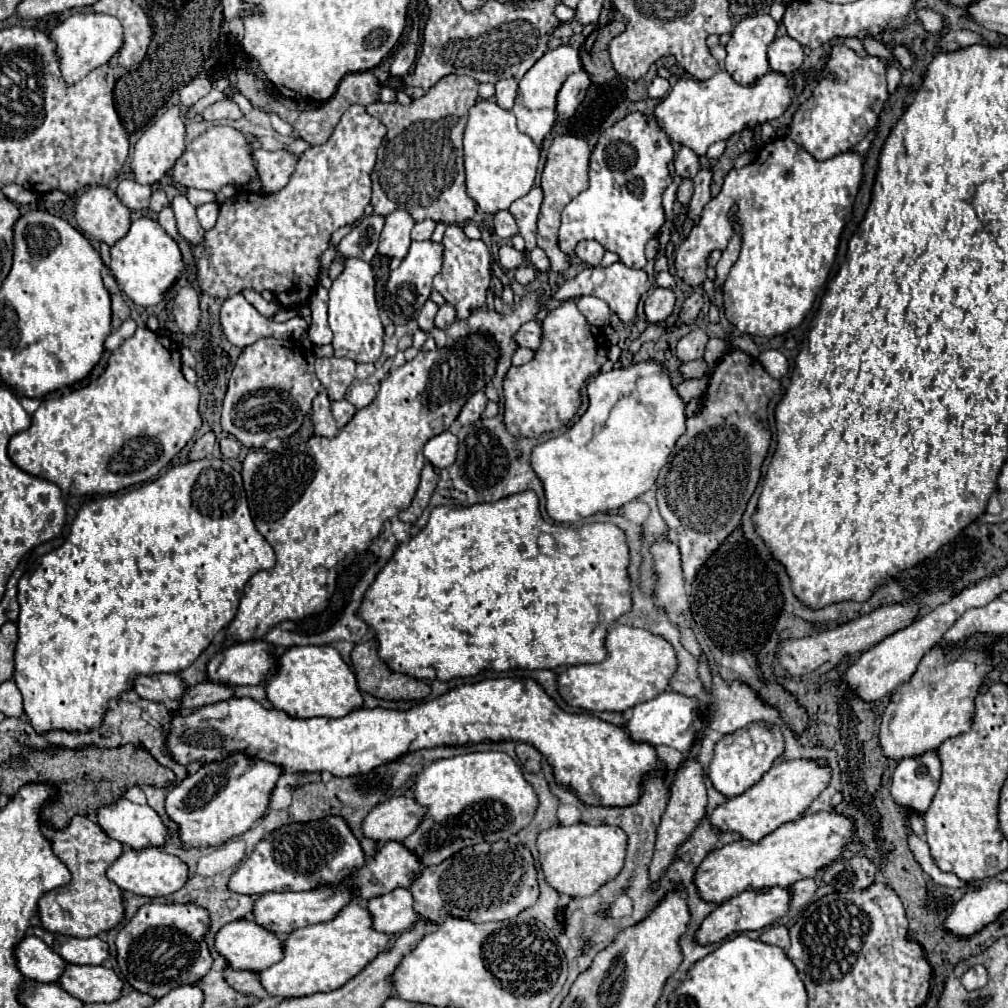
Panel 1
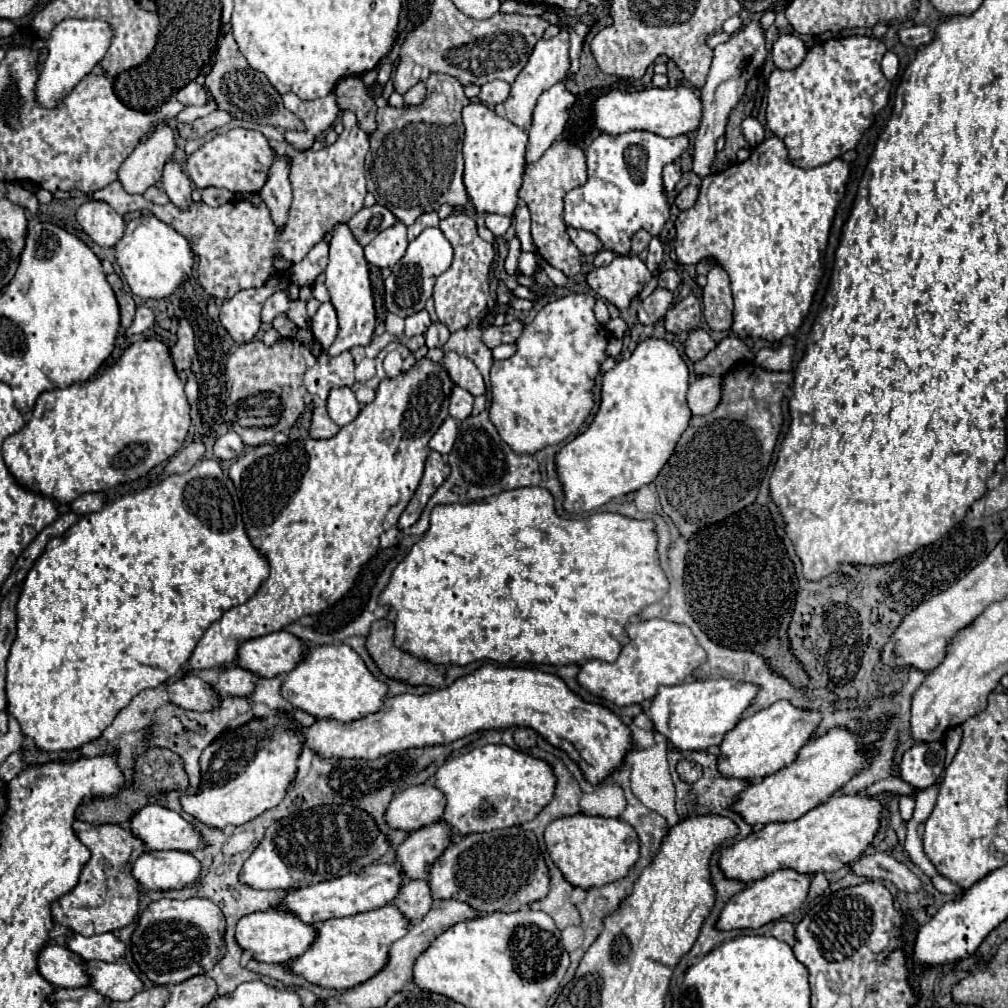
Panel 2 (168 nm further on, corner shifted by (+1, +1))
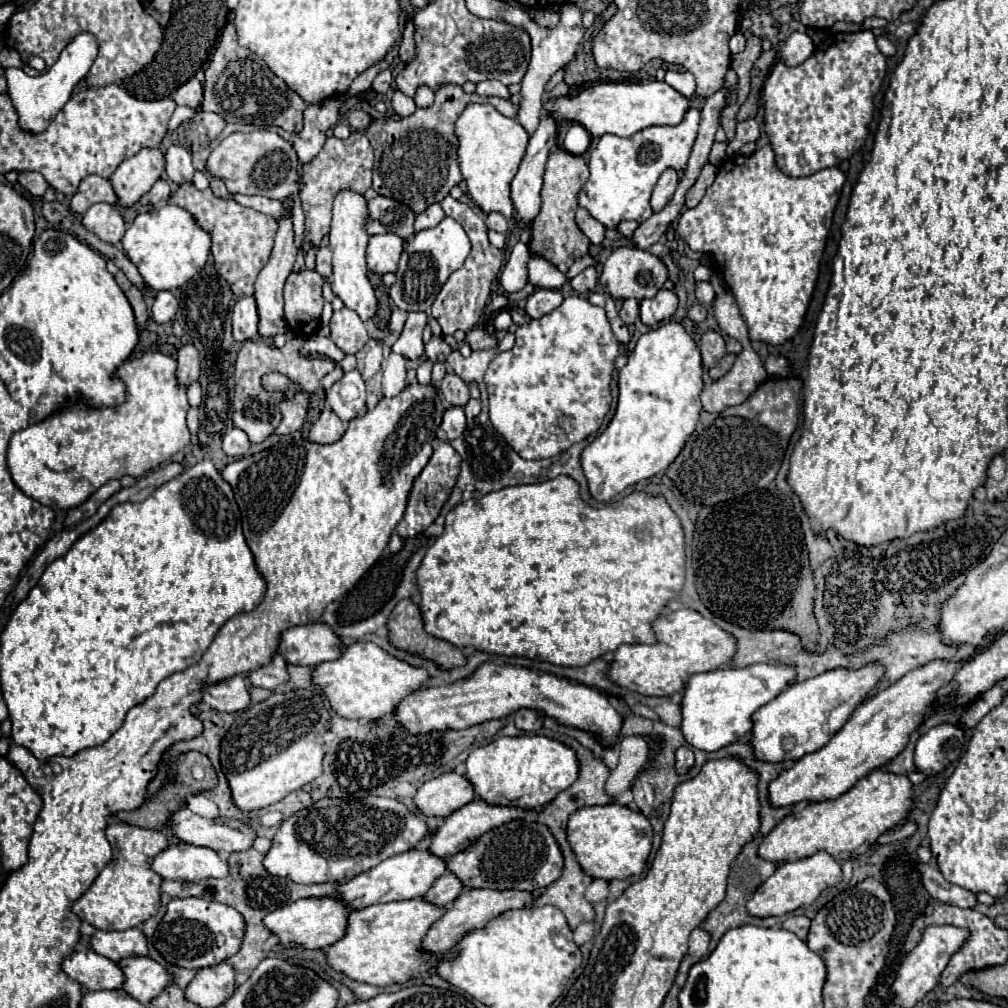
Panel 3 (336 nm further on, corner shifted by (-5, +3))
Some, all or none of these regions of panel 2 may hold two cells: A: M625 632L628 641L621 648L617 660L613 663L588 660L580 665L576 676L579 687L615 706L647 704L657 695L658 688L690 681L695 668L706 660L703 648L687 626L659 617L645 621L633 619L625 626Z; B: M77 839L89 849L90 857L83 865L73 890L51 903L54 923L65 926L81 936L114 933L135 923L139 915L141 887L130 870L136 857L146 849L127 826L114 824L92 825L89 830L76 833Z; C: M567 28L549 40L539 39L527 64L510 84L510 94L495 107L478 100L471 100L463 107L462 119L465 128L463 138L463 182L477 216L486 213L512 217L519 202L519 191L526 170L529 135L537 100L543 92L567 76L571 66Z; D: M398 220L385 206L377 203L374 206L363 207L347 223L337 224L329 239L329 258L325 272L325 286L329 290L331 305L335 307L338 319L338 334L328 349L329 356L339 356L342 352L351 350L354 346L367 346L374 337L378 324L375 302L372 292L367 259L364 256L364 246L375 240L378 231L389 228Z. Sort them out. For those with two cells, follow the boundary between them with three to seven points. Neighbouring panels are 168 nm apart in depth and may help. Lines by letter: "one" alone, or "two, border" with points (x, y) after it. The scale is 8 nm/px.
A: one
B: one
C: two, border (494, 107), (494, 110), (499, 115), (506, 117), (527, 131)
D: two, border (346, 223), (350, 233), (363, 247)

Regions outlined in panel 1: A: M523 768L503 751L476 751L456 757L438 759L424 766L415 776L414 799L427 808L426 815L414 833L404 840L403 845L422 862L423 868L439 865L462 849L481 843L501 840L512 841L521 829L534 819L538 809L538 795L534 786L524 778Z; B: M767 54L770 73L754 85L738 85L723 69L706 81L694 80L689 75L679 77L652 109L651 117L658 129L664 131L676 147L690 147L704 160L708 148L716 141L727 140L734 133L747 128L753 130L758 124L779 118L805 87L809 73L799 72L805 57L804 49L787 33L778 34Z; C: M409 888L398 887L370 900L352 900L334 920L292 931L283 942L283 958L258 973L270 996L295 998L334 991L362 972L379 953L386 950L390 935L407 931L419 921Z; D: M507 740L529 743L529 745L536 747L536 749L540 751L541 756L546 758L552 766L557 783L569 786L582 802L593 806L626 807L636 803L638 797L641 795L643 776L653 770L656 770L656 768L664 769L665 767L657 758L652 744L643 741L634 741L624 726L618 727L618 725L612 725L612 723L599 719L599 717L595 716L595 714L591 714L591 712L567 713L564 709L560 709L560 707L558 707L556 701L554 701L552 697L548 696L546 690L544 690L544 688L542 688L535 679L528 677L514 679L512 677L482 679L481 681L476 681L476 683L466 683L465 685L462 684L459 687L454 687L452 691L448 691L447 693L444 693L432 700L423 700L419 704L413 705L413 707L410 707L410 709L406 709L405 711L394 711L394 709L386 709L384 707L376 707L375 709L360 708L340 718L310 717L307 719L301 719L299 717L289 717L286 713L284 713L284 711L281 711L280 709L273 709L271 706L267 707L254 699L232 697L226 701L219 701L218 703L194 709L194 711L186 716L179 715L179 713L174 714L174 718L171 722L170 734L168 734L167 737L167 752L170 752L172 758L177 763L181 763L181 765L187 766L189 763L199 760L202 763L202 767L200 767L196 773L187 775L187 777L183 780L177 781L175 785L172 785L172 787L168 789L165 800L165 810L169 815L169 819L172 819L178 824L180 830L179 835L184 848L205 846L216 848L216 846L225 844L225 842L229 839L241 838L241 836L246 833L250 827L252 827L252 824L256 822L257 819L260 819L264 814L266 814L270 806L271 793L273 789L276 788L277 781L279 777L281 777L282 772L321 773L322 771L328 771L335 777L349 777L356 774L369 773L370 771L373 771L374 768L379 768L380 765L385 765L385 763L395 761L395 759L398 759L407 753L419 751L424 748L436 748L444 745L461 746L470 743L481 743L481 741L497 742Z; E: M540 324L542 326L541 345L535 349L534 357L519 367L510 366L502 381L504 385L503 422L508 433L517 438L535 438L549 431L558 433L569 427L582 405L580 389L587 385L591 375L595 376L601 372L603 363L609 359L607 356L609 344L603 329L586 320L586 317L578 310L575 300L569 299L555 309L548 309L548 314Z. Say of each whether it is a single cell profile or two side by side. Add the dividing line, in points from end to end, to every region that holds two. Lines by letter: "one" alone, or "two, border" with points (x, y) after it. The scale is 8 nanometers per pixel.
A: one
B: two, border (770, 70), (785, 75), (798, 72)
C: two, border (364, 903), (363, 905), (372, 918), (372, 926), (389, 935)
D: two, border (202, 764), (220, 760), (230, 752), (243, 750), (252, 756), (277, 764), (283, 771)
E: one

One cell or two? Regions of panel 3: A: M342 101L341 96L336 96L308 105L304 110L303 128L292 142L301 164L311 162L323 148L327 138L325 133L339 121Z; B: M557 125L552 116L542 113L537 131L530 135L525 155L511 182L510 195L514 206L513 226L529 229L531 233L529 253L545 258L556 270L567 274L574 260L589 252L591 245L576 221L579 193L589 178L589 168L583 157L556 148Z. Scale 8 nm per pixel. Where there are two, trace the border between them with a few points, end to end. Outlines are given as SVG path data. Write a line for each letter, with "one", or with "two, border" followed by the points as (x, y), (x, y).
A: one
B: two, border (555, 148), (548, 154), (545, 162), (540, 190), (541, 204), (529, 228)

